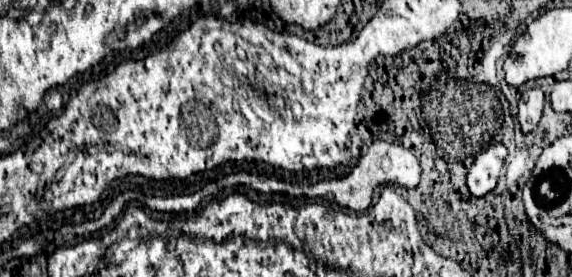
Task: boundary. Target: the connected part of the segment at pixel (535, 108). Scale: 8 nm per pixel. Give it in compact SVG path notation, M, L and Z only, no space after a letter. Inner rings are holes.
M539 87L525 91L519 99L519 123L521 123L521 131L529 133L537 127L539 119L543 113L543 91Z

